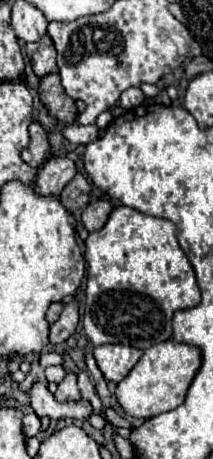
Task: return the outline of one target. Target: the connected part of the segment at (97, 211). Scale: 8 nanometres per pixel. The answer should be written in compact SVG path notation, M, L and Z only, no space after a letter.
M95 200L95 202L91 202L91 204L83 210L83 214L81 214L81 222L83 222L85 230L87 230L87 232L97 232L97 230L101 230L101 228L105 226L111 210L113 210L113 206L111 206L109 200Z

